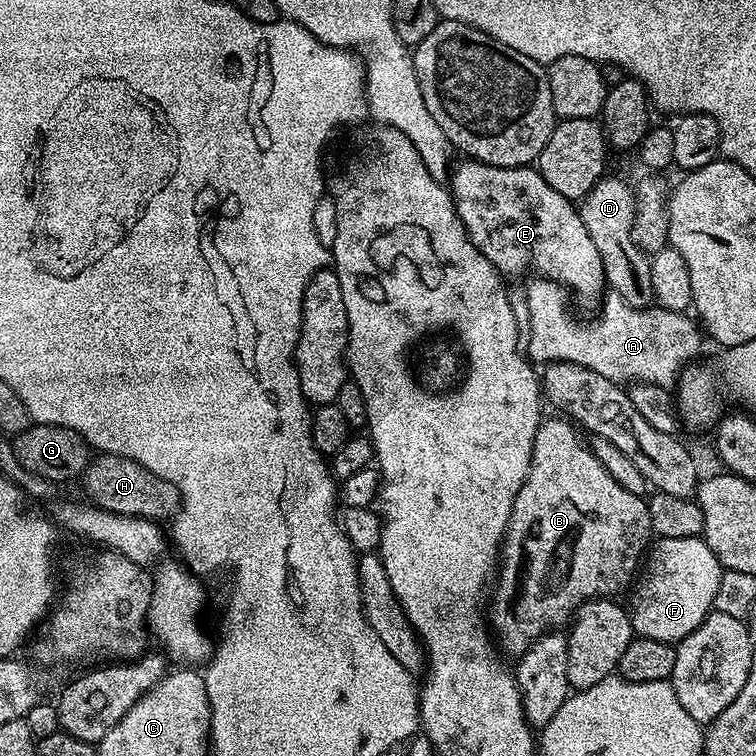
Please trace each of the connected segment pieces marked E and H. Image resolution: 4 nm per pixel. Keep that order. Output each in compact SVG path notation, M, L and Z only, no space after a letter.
M467 158L461 159L461 164L451 169L450 172L450 191L452 193L452 201L456 203L456 213L461 222L464 223L464 228L468 232L470 242L476 249L478 249L492 265L500 271L500 275L505 278L511 276L527 277L528 271L533 268L537 277L543 277L546 280L552 280L564 286L564 288L577 292L580 296L592 296L595 292L603 293L606 288L606 281L604 278L604 263L602 262L602 254L598 254L594 242L590 238L590 234L586 234L586 226L580 217L580 209L571 200L567 200L562 194L558 194L558 190L554 190L554 186L550 186L550 182L546 182L546 178L542 178L542 174L535 167L525 166L523 168L503 168L502 166L490 166L483 164L477 160L470 160Z
M100 454L89 463L82 473L84 492L97 508L123 516L140 516L144 520L157 522L167 521L175 517L180 507L180 491L174 482L166 482L166 478L158 478L158 474L150 474L146 466L138 466L130 458Z

